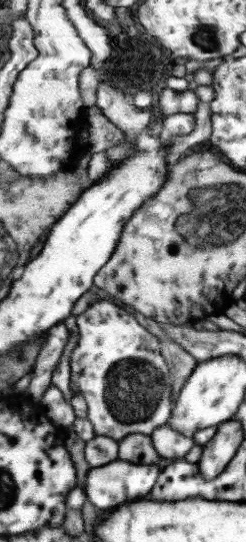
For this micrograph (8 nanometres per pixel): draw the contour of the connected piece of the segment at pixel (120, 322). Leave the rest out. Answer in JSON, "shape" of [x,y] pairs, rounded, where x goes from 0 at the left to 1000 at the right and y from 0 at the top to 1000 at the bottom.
{"shape":[[[398,554],[309,583],[321,629],[285,661],[289,703],[309,707],[362,749],[354,769],[378,782],[382,801],[447,804],[488,815],[528,801],[610,804],[634,790],[695,775],[699,705],[691,675],[659,649],[638,620],[565,596],[545,579],[439,554]]]}

